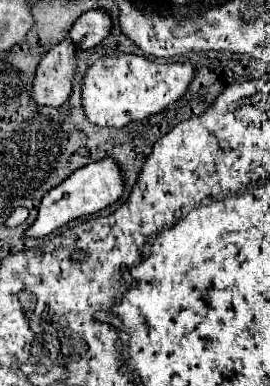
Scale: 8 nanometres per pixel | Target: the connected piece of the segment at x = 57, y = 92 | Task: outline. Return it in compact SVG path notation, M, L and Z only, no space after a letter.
M66 38L54 46L38 64L30 98L38 106L62 106L72 90L76 70L76 46Z

